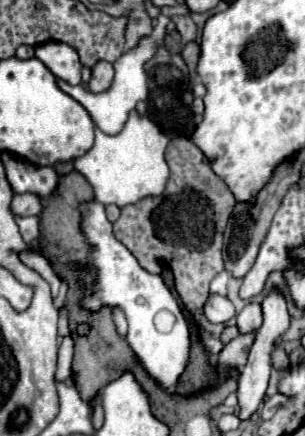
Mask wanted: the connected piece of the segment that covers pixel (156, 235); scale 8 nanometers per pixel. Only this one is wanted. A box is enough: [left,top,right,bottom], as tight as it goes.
[114,135,236,313]

